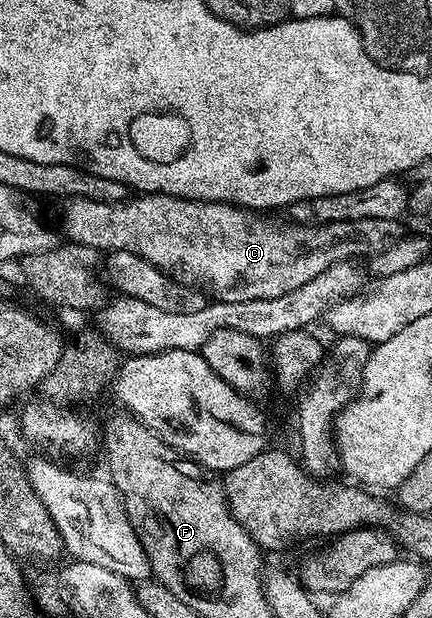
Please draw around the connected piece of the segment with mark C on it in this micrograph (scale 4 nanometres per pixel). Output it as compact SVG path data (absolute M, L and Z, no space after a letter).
M145 194L142 196L131 196L128 197L125 202L102 202L101 200L97 200L96 198L80 198L78 196L71 196L66 199L67 202L63 206L63 234L68 243L74 244L76 246L88 246L89 248L93 248L94 250L98 250L100 252L110 252L112 250L120 250L121 252L133 252L136 253L137 256L143 257L145 260L149 262L151 265L155 265L159 270L166 273L169 277L175 278L183 285L194 286L196 289L209 292L210 297L212 299L218 300L220 302L223 301L249 301L249 300L266 300L269 297L279 297L284 295L287 292L291 292L295 288L301 288L303 284L308 283L313 280L315 276L320 276L321 273L325 272L330 268L331 265L337 265L339 263L346 263L346 258L351 258L354 254L363 254L366 255L368 252L371 254L380 254L382 250L389 247L396 241L398 238L404 237L405 230L402 230L399 227L400 223L396 221L394 218L362 218L361 220L349 220L348 222L320 222L318 224L310 224L311 226L302 226L299 222L282 222L279 218L270 218L272 215L267 212L256 212L254 210L248 210L241 206L232 206L230 202L194 202L193 200L189 200L188 198L178 198L177 196L169 196L168 194Z

